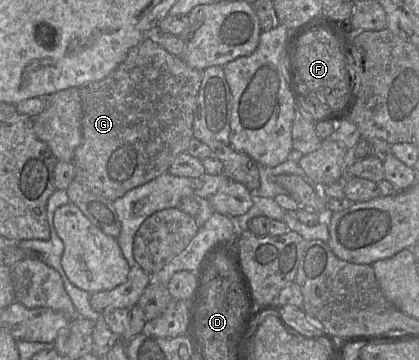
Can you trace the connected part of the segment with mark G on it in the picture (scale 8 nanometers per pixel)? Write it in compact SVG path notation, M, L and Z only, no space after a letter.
M146 35L139 44L129 50L126 58L108 76L101 80L90 82L79 87L83 110L82 139L74 152L73 157L75 169L74 180L78 181L91 193L104 197L110 201L114 201L124 196L131 189L144 185L167 172L175 158L180 153L186 152L187 146L193 138L193 118L201 81L202 71L191 68L181 57L172 55L160 46L152 38L152 35Z

